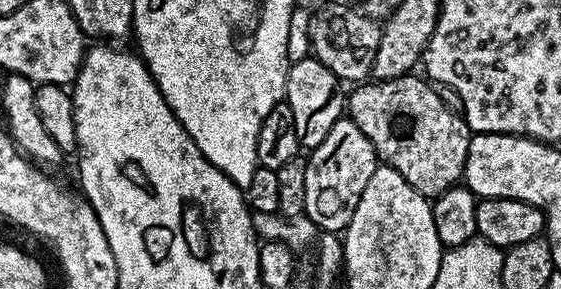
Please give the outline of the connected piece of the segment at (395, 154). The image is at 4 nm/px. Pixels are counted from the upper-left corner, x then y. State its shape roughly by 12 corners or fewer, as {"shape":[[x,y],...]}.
{"shape":[[414,73],[346,95],[376,159],[434,200],[472,132]]}

